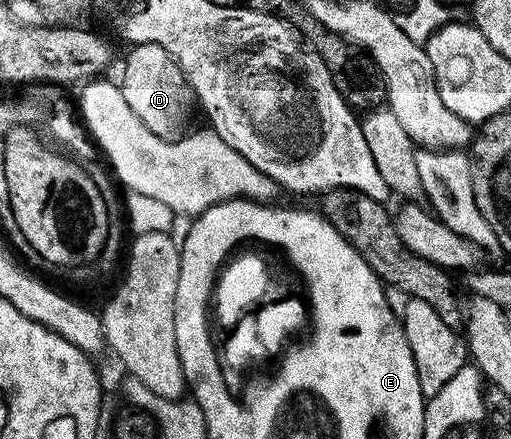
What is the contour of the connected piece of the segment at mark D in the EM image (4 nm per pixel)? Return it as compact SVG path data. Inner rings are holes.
M140 43L130 50L121 80L125 101L129 101L129 109L133 109L137 117L141 117L149 133L157 133L157 137L175 143L188 134L187 122L191 119L191 103L193 107L193 92L183 70L172 55L161 49L161 45Z

